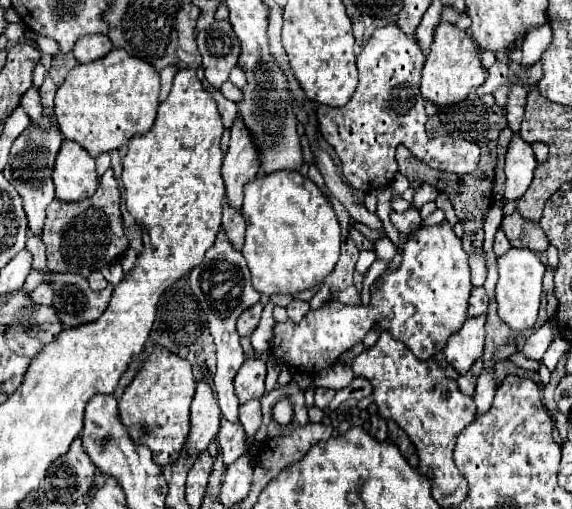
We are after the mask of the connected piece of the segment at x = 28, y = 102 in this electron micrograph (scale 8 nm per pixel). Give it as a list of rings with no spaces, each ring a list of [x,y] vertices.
[[[32,86],[32,88],[26,90],[26,94],[22,96],[22,104],[20,104],[20,106],[28,112],[28,116],[30,116],[36,124],[48,126],[50,120],[46,120],[46,118],[42,116],[42,104],[40,104],[40,94],[38,94],[38,88],[36,88],[36,86]]]

